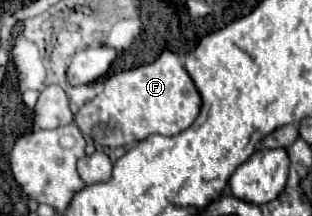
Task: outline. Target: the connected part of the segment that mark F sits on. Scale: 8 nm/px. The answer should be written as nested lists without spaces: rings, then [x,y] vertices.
[[[164,51],[156,61],[128,71],[114,73],[104,83],[104,91],[92,101],[84,103],[76,113],[74,123],[96,145],[122,147],[142,141],[148,135],[176,135],[190,127],[202,107],[200,93],[184,69],[180,57]]]

